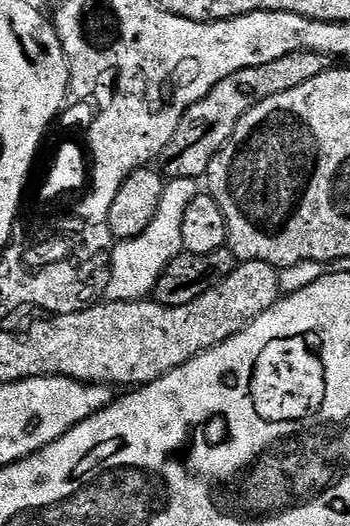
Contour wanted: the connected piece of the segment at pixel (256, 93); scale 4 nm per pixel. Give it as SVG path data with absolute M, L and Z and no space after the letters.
M294 52L285 58L277 58L277 62L265 62L265 66L249 66L249 70L237 70L237 74L229 74L213 90L201 100L187 109L177 126L177 134L169 142L169 146L161 157L161 172L167 180L194 180L206 177L209 166L216 154L233 138L237 122L253 110L265 98L273 98L273 94L284 94L294 87L302 86L311 78L321 75L329 68L328 57L316 52Z

